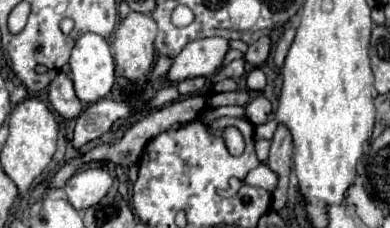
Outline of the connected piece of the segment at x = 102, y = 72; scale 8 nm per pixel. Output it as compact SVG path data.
M84 33L70 57L72 81L80 101L96 103L106 97L114 85L114 57L104 37Z

